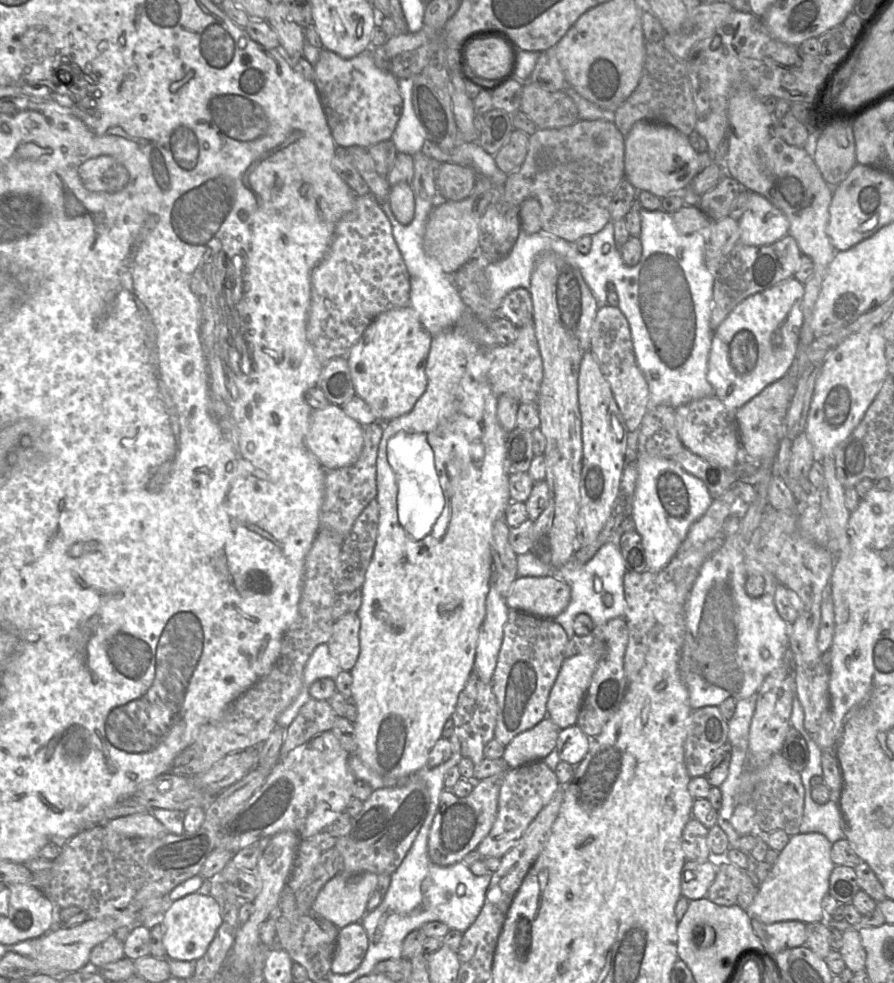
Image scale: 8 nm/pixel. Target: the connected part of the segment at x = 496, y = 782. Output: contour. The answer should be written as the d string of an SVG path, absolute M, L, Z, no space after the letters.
M505 771L485 778L466 797L458 797L450 789L440 794L439 805L428 836L428 854L439 866L459 863L473 850L493 827L498 814L498 800Z

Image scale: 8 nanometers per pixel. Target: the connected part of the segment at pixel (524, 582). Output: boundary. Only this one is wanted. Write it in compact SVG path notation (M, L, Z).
M557 575L517 577L506 597L512 611L555 619L569 605L571 587Z

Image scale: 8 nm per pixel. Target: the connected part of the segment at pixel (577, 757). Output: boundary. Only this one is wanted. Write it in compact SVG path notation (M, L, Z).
M577 724L561 729L556 750L561 761L577 766L591 747L592 739Z

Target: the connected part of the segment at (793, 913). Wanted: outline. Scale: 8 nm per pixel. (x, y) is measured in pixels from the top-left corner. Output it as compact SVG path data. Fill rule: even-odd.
M798 833L779 853L766 879L759 884L747 912L751 919L765 924L800 921L805 924L826 920L822 900L828 894L830 875L835 865L831 860L832 843L821 833Z

